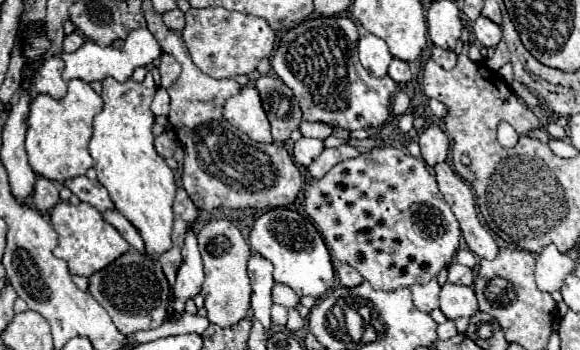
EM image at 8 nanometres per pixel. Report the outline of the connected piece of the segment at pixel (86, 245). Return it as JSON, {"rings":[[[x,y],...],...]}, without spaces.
{"rings":[[[59,202],[51,210],[51,224],[53,230],[59,234],[59,244],[53,250],[57,258],[63,258],[69,264],[69,272],[77,276],[93,276],[101,268],[109,266],[117,256],[123,256],[129,250],[129,244],[123,240],[123,236],[107,222],[103,222],[101,212],[93,208],[91,204],[69,204],[69,202]]]}

